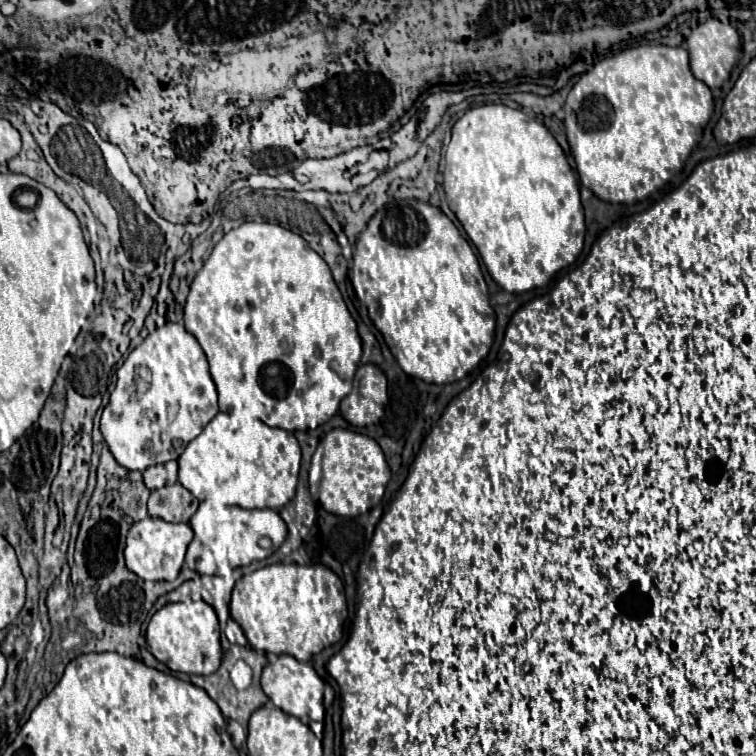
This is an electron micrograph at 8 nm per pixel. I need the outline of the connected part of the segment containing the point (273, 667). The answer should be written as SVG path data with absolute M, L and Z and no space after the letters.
M283 654L275 662L267 664L263 668L263 676L261 676L261 686L263 686L265 694L271 698L271 702L277 708L281 708L283 712L287 712L303 722L324 720L323 695L326 685L329 684L317 676L317 672L313 670L311 664L303 664L287 654Z

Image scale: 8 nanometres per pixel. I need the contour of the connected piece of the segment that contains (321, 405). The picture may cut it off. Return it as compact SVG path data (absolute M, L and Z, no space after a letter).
M245 222L239 228L227 232L217 242L211 256L207 258L207 262L197 272L193 284L190 285L187 304L184 306L183 320L187 332L197 338L203 352L207 354L210 374L213 376L213 382L215 382L217 392L219 392L219 410L221 412L227 412L227 414L235 414L235 412L243 414L245 412L245 414L265 422L267 426L283 428L289 432L297 432L297 430L305 432L305 430L315 430L317 426L329 422L333 418L333 414L339 410L339 402L347 396L347 392L351 392L353 374L355 374L359 358L361 358L361 338L357 334L357 324L351 318L325 260L315 250L311 250L299 234L293 234L291 230L281 228L279 224Z

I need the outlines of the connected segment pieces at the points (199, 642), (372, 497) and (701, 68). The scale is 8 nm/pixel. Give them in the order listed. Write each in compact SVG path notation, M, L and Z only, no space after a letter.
M203 600L165 604L151 618L145 634L149 652L159 662L169 666L173 672L185 672L185 674L211 674L219 668L221 654L223 654L219 636L221 632L219 632L217 614Z
M335 428L321 440L325 452L323 452L323 478L319 486L319 502L321 506L339 516L355 518L361 514L367 514L373 506L379 504L379 500L385 494L385 486L391 478L391 472L387 468L383 450L375 440L369 436Z
M710 17L705 23L694 28L685 40L689 50L691 72L697 80L705 82L709 88L719 88L725 80L729 80L732 68L736 65L739 54L739 34L730 23L723 23L715 17Z

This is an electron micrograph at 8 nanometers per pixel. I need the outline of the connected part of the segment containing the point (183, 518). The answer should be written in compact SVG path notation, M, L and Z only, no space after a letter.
M179 482L151 492L149 516L163 518L165 522L189 522L197 512L199 500Z

